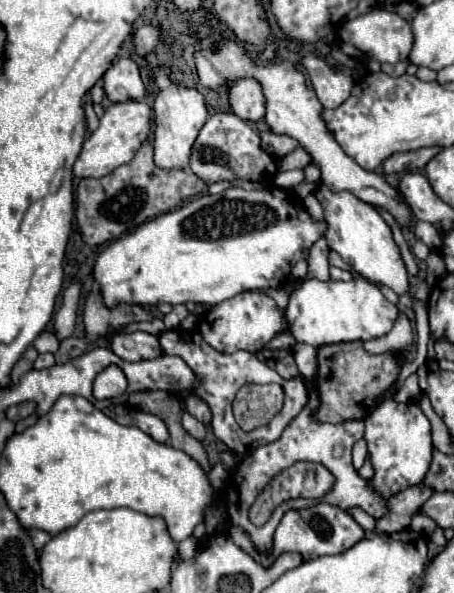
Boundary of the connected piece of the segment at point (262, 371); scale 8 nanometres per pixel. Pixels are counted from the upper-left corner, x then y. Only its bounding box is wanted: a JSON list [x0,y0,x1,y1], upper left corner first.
[160,329,308,455]

